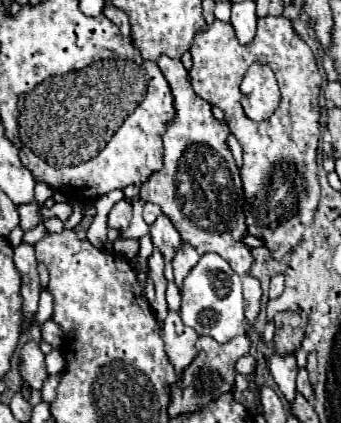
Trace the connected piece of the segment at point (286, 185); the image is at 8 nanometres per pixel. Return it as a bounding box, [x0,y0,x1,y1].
[189,16,321,260]

